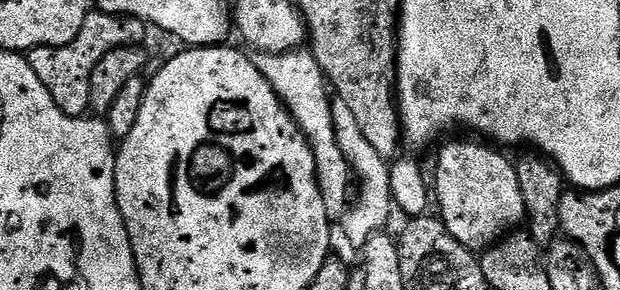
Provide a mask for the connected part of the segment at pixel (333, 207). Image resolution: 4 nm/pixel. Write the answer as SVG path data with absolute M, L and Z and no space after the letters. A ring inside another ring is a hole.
M295 51L282 54L257 52L253 63L260 73L271 83L276 95L283 101L287 110L294 117L308 143L315 153L316 180L325 202L326 217L329 223L339 224L349 205L348 189L352 185L352 172L343 158L332 125L331 94L327 79L321 66L311 52Z

